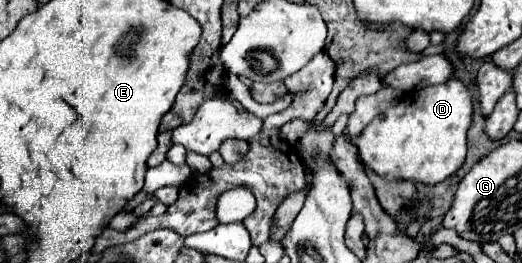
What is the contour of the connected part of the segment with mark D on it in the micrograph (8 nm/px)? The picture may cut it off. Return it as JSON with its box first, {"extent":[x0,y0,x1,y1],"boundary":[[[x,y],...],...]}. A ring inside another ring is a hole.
{"extent":[355,78,473,184],"boundary":[[[451,78],[445,84],[409,92],[395,108],[377,116],[361,136],[355,138],[359,156],[371,170],[393,180],[417,180],[437,184],[455,174],[467,154],[467,132],[473,124],[473,94],[467,84]]]}

